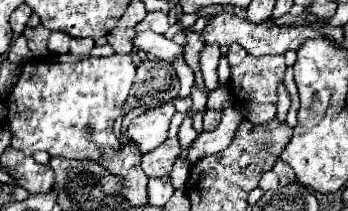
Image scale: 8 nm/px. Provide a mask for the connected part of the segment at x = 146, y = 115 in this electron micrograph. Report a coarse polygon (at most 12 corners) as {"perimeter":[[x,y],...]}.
{"perimeter":[[174,105],[144,111],[128,125],[142,153],[162,145]]}

